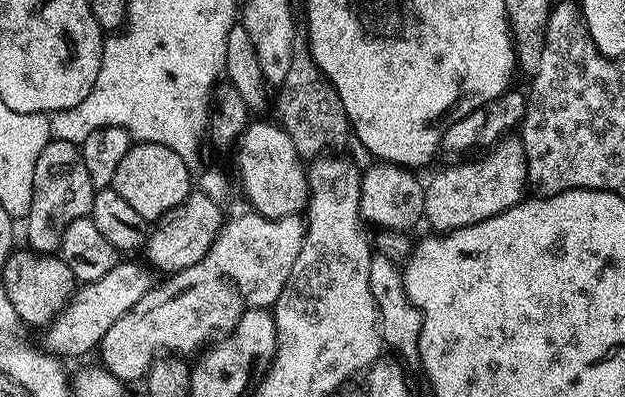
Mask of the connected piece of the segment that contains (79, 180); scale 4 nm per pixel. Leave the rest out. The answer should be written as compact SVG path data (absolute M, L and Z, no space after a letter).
M51 138L48 146L40 150L40 158L36 158L36 170L32 170L32 206L24 218L26 240L30 243L27 245L35 252L57 253L66 227L90 215L95 191L84 167L81 147Z

